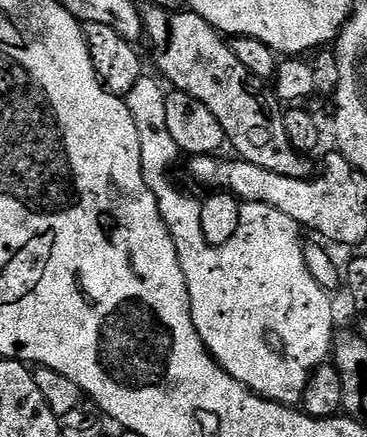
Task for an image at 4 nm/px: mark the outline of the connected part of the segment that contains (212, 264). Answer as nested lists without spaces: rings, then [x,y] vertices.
[[[159,78],[156,79],[140,79],[138,85],[130,89],[126,102],[142,145],[142,175],[146,177],[146,185],[150,185],[150,193],[154,193],[158,201],[158,209],[170,229],[170,237],[174,237],[178,261],[188,282],[194,329],[198,329],[198,337],[202,337],[206,349],[216,358],[216,364],[243,387],[250,388],[264,399],[283,403],[285,407],[303,404],[303,394],[313,371],[327,364],[333,354],[334,332],[338,324],[332,312],[333,296],[322,290],[308,271],[304,256],[306,243],[300,240],[302,227],[282,213],[280,208],[241,202],[242,221],[238,221],[234,237],[221,247],[212,247],[204,240],[201,200],[187,195],[172,176],[182,153],[178,145],[174,145],[170,129],[166,129],[166,87]]]

